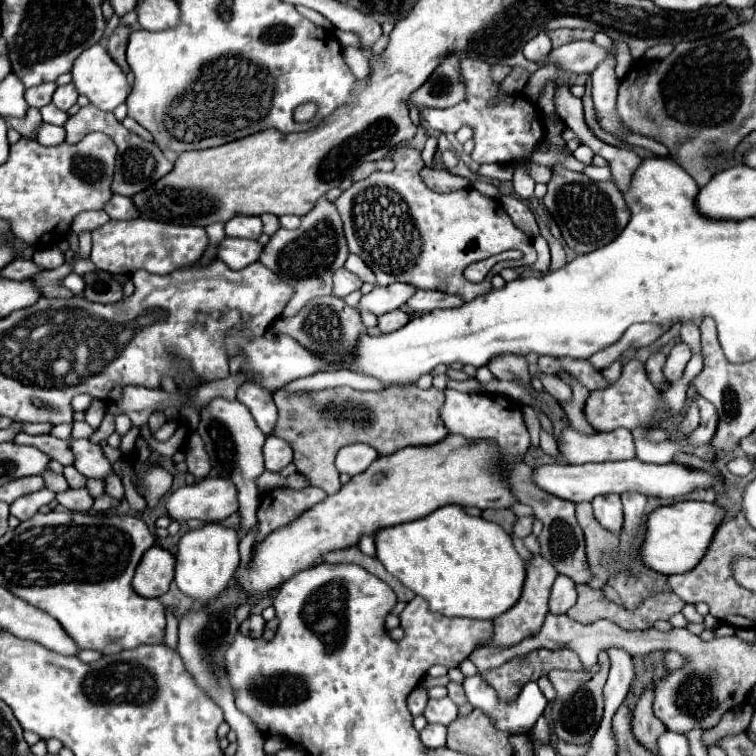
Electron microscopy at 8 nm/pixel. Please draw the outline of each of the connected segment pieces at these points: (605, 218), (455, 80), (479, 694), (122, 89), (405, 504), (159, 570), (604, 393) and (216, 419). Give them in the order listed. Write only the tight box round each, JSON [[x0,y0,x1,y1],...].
[[542,165,630,255],[410,55,466,109],[462,673,548,735],[70,43,132,111],[234,435,516,603],[132,547,174,597],[584,359,662,431],[196,397,264,531]]

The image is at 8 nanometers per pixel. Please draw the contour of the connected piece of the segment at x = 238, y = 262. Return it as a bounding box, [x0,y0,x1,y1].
[216,237,262,269]

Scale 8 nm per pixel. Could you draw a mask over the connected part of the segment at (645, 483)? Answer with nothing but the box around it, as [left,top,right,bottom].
[532,459,714,503]

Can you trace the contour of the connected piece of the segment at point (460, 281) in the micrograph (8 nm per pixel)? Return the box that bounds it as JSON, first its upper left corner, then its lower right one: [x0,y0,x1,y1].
[334,145,536,301]

